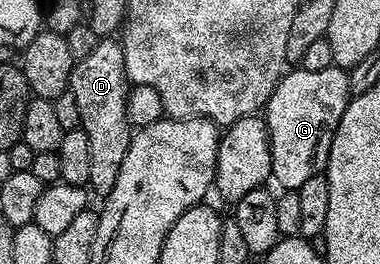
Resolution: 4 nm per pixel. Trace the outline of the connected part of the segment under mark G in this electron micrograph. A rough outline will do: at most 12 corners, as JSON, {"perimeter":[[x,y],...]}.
{"perimeter":[[292,69],[268,98],[272,179],[327,168],[348,71]]}

